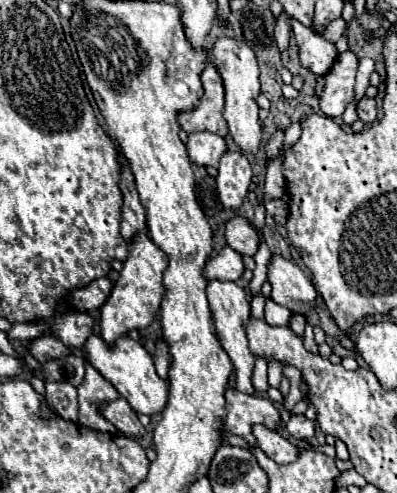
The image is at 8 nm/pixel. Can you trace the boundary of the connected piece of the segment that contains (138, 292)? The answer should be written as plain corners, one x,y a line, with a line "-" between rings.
138,233
130,245
130,255
124,261
120,279
114,283
114,289
112,289
108,301
100,309
100,313
102,313
100,335
108,347
112,347
116,343
116,339
126,335
130,329
148,327
154,321
154,317
160,311
160,303
164,299
162,273
166,271
166,267
168,267
166,253
162,249
158,249
148,235

